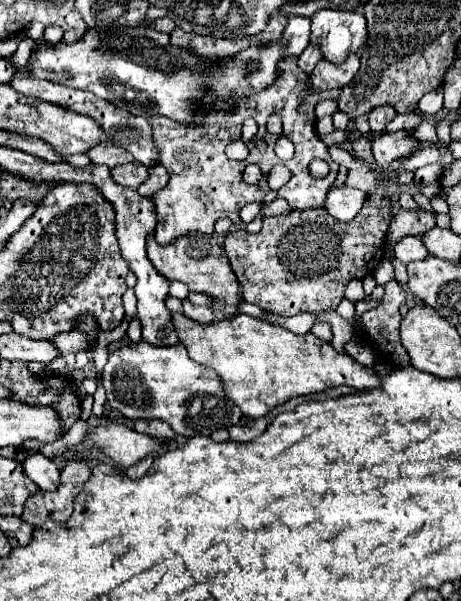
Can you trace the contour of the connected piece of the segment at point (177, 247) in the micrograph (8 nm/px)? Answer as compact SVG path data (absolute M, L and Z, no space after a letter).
M187 233L183 237L177 237L169 245L159 245L153 235L147 235L147 257L153 263L153 267L167 279L167 281L183 281L191 291L207 293L215 299L217 311L221 311L221 317L229 317L235 311L235 305L243 299L239 293L239 283L235 273L231 271L229 259L223 253L221 245L217 243L199 243L199 235Z

